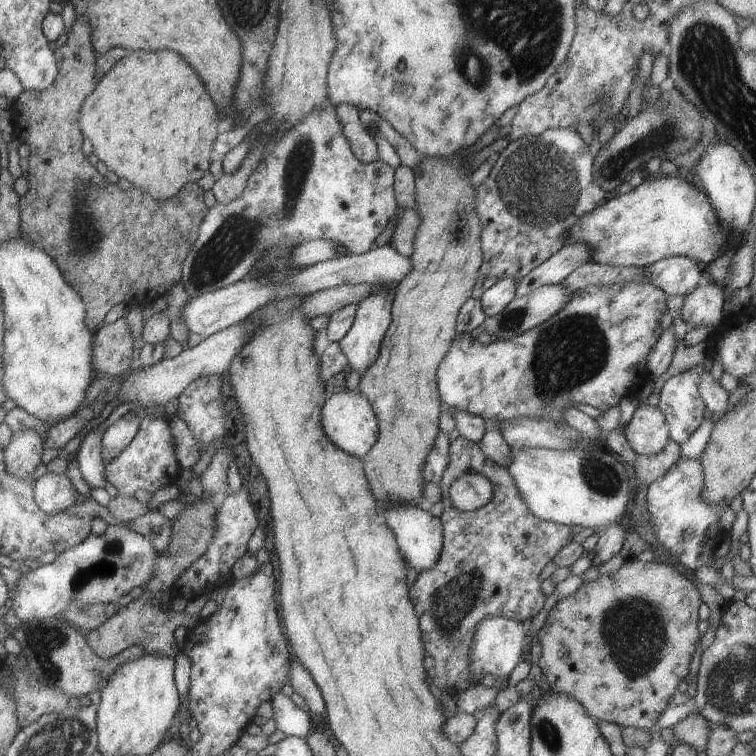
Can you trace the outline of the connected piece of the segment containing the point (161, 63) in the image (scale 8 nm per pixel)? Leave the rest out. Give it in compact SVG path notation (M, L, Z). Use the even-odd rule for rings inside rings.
M140 50L132 51L130 56L122 57L114 66L105 73L104 77L97 81L95 89L84 99L81 108L81 117L79 118L80 130L88 140L93 144L93 152L102 160L112 172L116 172L120 178L126 178L128 182L132 182L133 186L148 193L154 200L168 200L174 194L178 194L186 183L197 182L208 172L212 160L212 144L218 136L218 110L212 104L212 98L208 96L208 90L204 88L202 80L196 76L196 72L192 70L192 66L182 58L176 56L176 52L140 52Z

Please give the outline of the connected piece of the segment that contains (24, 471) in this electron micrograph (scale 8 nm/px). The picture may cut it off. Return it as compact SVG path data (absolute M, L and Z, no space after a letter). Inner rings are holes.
M26 429L14 432L12 442L4 451L6 470L18 480L32 476L40 464L43 454L43 440L38 430Z

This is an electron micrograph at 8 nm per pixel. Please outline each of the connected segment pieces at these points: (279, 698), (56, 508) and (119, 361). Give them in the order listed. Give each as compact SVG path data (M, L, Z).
M274 692L270 700L274 711L274 722L280 732L286 736L294 735L306 738L314 731L311 715L299 708L284 692Z
M48 472L35 480L33 489L36 504L51 516L65 514L77 502L79 495L67 474Z
M126 318L104 324L93 334L93 367L107 376L121 376L132 365L132 331Z

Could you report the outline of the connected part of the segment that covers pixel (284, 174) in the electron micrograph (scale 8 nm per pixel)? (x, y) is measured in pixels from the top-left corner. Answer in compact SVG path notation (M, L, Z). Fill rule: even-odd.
M326 104L326 106L320 106L320 108L312 110L300 124L296 124L294 128L290 128L288 132L284 132L282 138L274 144L274 148L265 152L262 162L259 162L256 169L250 174L242 196L236 198L236 200L232 200L232 202L228 202L228 204L217 202L214 207L208 209L208 214L204 216L204 220L202 220L202 224L200 224L198 238L191 246L188 256L186 256L182 263L181 283L186 287L188 296L195 297L198 296L198 294L214 292L244 279L245 276L254 269L254 264L264 256L264 252L270 250L272 246L286 246L288 242L300 244L300 242L314 239L333 239L346 247L349 253L365 253L373 247L376 238L380 236L380 233L386 228L390 218L396 214L396 210L399 208L395 195L395 168L384 163L384 161L379 158L371 163L360 162L360 160L352 154L350 144L348 144L348 140L346 140L346 136L344 136L344 132L342 132L342 126L340 120L336 118L335 105Z

